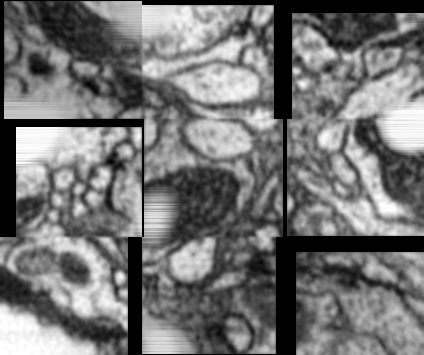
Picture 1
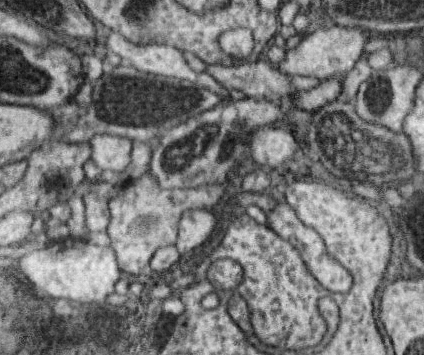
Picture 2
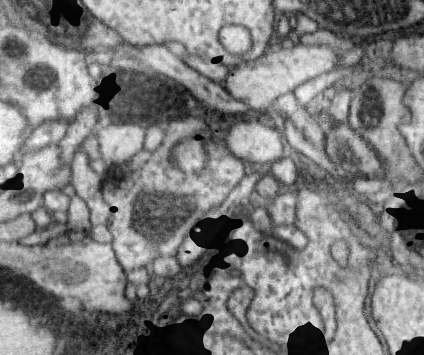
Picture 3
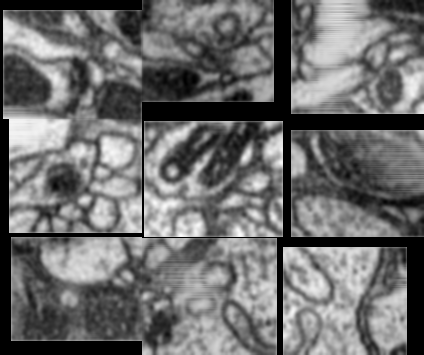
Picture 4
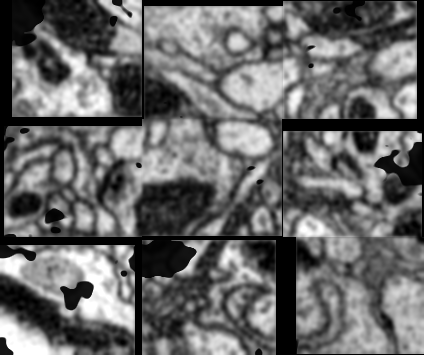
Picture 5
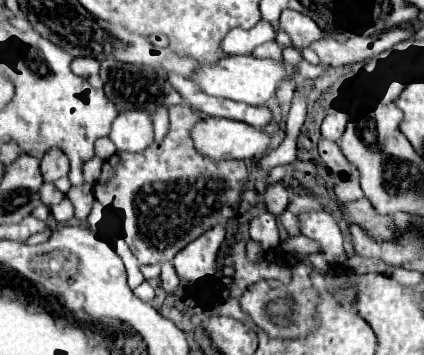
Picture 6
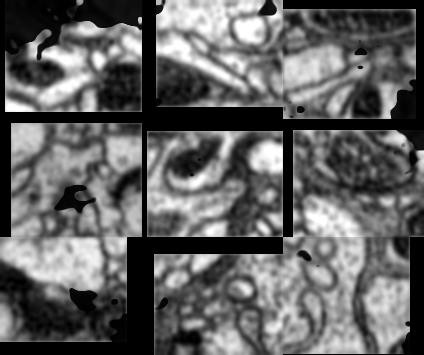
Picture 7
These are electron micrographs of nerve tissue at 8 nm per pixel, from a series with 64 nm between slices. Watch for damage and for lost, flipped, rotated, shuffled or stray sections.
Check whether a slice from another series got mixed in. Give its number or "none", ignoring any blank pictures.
none

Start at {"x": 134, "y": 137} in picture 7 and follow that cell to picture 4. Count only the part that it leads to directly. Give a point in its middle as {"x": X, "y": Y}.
{"x": 116, "y": 151}

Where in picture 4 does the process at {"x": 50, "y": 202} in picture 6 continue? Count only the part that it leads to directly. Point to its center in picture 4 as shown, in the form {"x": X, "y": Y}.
{"x": 71, "y": 211}

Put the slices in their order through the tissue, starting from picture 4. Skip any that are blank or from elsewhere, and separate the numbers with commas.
4, 2, 7, 3, 5, 6, 1

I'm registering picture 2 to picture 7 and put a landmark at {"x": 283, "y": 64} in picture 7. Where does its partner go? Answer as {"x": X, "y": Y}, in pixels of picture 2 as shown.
{"x": 291, "y": 56}

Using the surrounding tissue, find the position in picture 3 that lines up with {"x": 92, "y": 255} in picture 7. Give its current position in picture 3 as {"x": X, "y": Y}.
{"x": 107, "y": 268}

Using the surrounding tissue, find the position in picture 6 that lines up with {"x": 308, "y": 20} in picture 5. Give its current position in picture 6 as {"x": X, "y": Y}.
{"x": 315, "y": 20}

